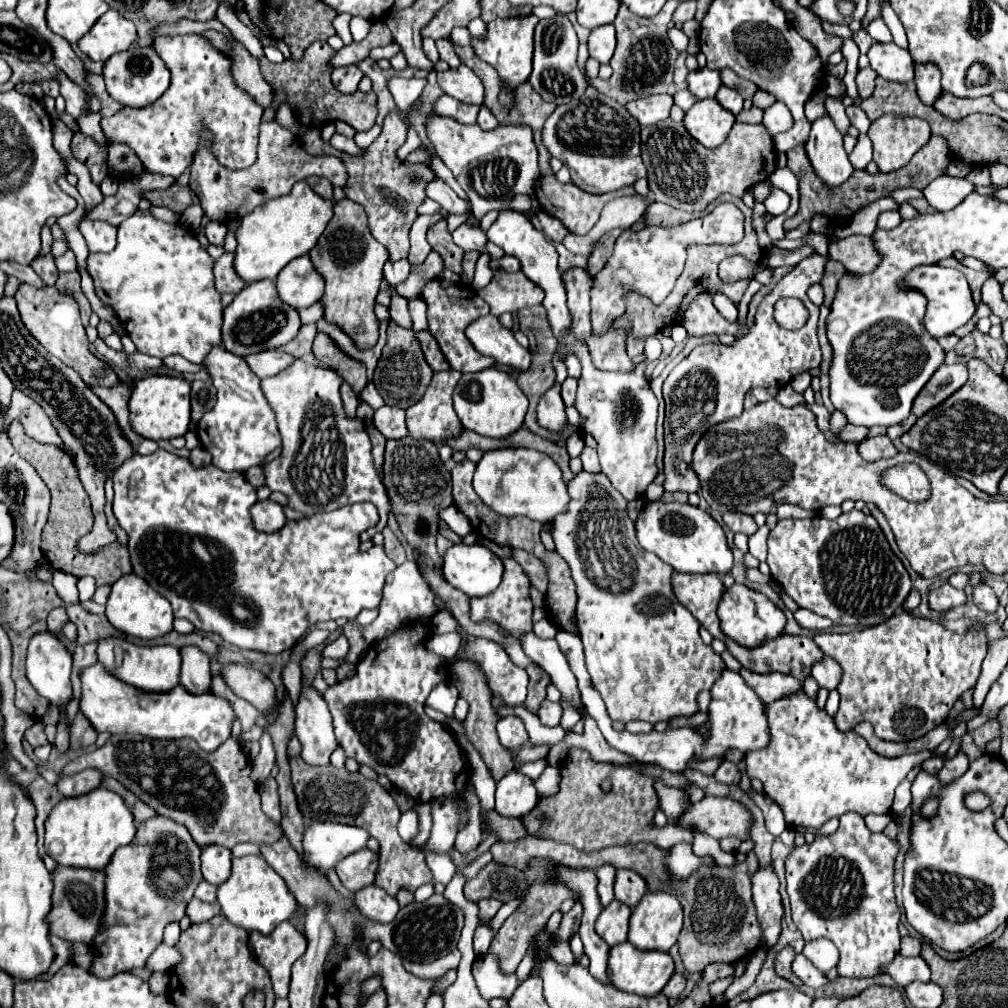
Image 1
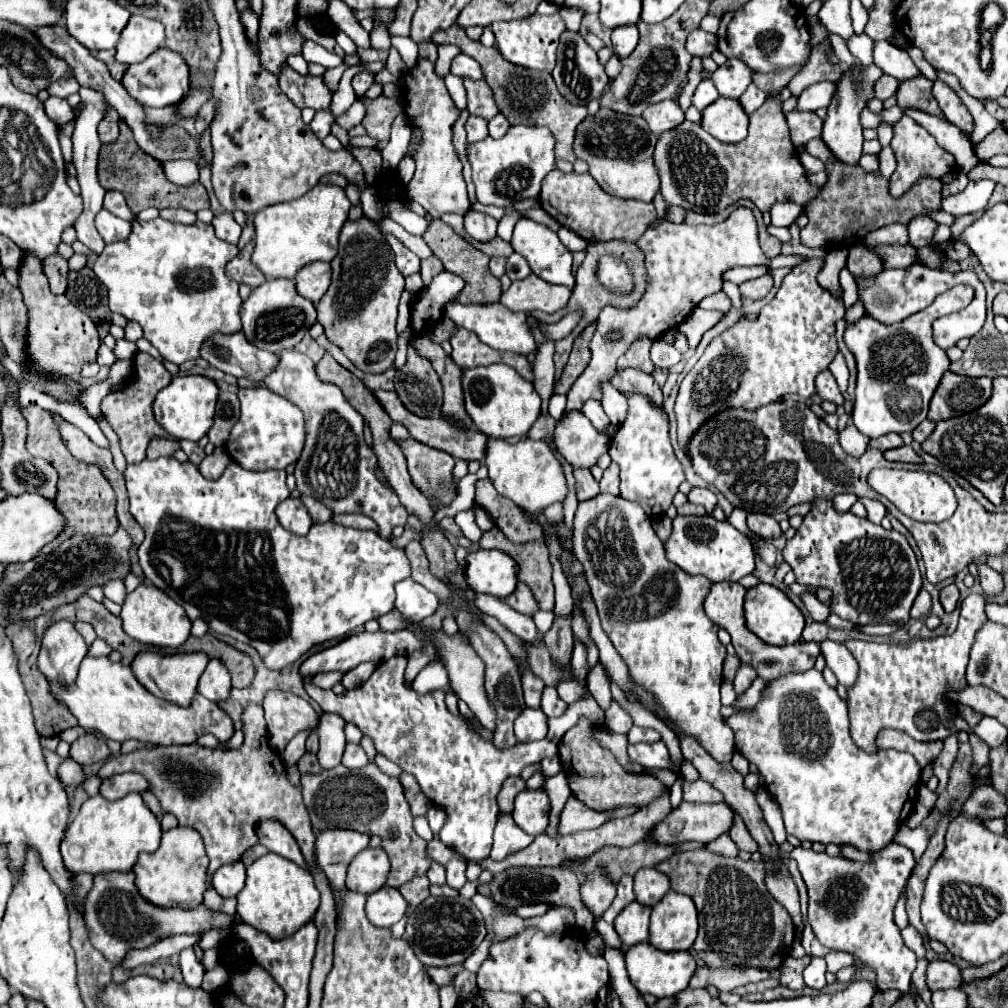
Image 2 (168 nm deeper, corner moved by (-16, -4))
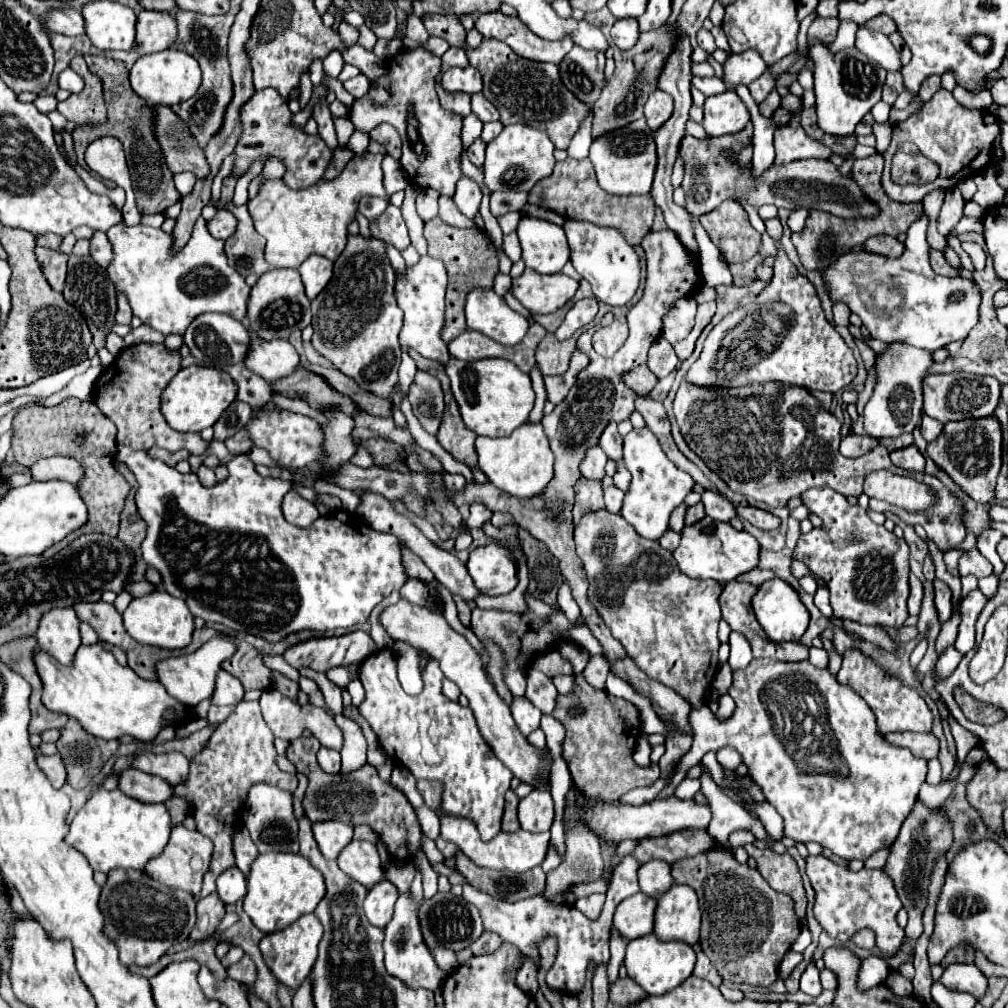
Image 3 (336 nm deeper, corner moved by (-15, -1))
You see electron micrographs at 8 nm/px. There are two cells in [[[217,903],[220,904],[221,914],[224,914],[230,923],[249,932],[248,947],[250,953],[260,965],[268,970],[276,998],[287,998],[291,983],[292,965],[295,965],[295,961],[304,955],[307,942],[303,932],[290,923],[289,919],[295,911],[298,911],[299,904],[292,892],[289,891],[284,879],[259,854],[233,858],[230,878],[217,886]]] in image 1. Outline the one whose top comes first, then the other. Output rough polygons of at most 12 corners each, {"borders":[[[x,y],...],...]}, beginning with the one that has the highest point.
{"borders":[[[259,854],[232,859],[217,903],[269,935],[299,906]],[[290,920],[269,935],[249,932],[248,947],[268,970],[276,998],[287,998],[292,965],[306,937]]]}

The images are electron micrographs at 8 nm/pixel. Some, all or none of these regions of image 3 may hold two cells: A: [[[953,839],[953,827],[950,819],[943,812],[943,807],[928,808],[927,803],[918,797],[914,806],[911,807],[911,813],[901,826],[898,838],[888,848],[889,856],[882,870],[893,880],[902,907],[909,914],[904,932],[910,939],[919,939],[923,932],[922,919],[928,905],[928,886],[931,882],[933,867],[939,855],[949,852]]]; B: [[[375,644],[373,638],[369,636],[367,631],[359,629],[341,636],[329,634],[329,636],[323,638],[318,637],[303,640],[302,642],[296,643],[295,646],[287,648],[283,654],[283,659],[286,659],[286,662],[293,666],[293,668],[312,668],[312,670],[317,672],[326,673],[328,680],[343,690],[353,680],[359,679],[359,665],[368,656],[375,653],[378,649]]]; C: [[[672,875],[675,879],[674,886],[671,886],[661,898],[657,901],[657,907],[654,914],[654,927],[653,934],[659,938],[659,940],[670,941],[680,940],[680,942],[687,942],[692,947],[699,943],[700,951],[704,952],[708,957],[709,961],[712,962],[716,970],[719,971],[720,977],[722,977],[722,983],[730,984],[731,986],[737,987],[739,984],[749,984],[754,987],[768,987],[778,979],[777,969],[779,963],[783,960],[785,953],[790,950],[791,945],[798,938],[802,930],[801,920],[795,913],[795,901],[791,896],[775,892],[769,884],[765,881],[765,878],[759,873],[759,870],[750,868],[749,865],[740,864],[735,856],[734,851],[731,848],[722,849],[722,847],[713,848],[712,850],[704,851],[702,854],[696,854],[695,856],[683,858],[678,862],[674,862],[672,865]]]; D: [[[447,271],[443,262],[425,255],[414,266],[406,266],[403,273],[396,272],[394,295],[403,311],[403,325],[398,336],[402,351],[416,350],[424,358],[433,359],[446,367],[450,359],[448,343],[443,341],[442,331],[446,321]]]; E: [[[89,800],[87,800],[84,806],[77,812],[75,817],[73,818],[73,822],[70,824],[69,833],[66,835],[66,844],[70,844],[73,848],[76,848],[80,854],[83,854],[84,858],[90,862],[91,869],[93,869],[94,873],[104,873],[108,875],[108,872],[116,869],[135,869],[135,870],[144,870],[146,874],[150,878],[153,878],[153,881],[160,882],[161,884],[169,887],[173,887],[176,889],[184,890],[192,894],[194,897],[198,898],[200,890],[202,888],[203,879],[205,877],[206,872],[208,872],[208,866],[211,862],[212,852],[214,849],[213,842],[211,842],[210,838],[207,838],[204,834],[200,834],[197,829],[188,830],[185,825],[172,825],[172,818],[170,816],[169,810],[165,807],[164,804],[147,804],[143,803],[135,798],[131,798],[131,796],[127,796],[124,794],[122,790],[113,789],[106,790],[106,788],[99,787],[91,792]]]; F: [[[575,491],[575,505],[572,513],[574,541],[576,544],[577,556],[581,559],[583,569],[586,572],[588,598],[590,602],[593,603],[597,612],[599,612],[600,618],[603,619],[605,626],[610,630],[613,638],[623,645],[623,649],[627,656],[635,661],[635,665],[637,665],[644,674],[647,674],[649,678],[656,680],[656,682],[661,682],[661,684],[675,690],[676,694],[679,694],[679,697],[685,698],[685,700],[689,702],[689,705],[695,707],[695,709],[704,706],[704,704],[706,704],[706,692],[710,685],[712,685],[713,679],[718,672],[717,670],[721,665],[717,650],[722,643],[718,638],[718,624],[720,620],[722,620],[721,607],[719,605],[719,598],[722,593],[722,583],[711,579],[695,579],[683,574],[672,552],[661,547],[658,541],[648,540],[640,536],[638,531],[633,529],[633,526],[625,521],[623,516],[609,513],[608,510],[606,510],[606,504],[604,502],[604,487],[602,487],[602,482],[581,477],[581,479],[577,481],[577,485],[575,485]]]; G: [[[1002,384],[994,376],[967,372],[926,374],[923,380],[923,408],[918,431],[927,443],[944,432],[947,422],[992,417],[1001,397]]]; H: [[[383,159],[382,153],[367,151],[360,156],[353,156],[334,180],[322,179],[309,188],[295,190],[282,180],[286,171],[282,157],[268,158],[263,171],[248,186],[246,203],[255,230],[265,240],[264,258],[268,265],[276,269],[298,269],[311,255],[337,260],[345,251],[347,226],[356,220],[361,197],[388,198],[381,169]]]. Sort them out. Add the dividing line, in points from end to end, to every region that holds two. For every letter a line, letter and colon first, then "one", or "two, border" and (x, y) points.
A: one
B: two, border (358, 665), (355, 663), (337, 665), (330, 667), (325, 672)
C: two, border (675, 883), (685, 883), (696, 894), (701, 913), (698, 942)
D: one
E: two, border (173, 826), (168, 842), (144, 866), (144, 869)
F: two, border (605, 509), (586, 513), (579, 520), (576, 527)
G: two, border (922, 413), (924, 412), (944, 424)
H: two, border (281, 178), (267, 179), (248, 201)

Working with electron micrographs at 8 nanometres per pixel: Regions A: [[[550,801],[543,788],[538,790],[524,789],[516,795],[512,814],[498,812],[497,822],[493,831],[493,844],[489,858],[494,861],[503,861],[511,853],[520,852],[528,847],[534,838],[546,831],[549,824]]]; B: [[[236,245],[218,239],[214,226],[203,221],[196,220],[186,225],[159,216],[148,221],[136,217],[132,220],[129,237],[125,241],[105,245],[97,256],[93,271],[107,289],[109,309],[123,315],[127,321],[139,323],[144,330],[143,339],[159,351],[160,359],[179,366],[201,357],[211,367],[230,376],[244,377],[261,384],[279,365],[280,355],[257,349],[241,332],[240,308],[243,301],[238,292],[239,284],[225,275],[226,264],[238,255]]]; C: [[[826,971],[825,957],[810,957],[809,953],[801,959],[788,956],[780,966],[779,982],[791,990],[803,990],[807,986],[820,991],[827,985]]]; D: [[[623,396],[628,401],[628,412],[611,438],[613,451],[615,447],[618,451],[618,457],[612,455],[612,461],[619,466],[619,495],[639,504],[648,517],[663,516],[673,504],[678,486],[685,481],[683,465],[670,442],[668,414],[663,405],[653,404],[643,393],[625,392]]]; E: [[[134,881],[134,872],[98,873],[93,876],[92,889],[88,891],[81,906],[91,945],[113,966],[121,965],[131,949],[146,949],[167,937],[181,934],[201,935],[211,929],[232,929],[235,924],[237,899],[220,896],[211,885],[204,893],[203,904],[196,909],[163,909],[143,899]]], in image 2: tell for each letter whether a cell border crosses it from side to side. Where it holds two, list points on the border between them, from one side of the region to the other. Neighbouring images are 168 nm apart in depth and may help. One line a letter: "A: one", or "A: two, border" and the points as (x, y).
A: two, border (511, 814), (513, 820), (533, 838)
B: two, border (240, 332), (227, 335), (216, 333), (202, 345), (200, 350), (201, 356)
C: two, border (811, 957), (802, 971), (802, 977), (806, 985)
D: one
E: two, border (203, 904), (213, 911), (234, 915)

